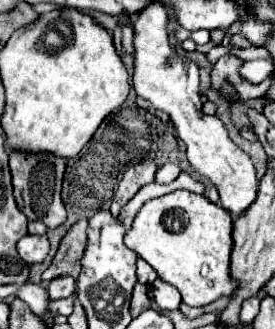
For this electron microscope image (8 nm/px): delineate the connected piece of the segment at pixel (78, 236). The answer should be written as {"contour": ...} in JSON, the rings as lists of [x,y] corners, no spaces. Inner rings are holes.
{"contour":[[[82,219],[76,225],[72,225],[70,231],[64,235],[64,239],[60,241],[60,247],[52,259],[52,265],[42,273],[44,285],[60,275],[72,275],[74,279],[80,275],[80,257],[84,255],[86,227],[88,227],[88,221]]]}

